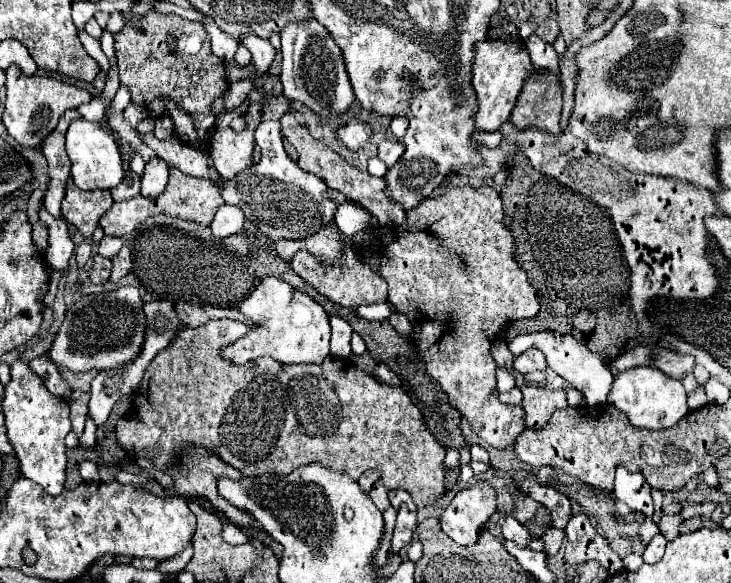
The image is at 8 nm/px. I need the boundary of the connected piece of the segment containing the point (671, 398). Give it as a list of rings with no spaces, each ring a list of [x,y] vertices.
[[[632,367],[620,371],[612,383],[612,391],[608,393],[608,403],[626,413],[630,423],[640,429],[668,429],[688,413],[686,391],[682,383],[654,367]]]

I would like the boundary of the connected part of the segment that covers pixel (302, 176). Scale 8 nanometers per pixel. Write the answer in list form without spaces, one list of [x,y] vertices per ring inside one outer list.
[[[262,121],[256,129],[254,129],[254,139],[262,149],[262,159],[246,169],[244,173],[240,173],[238,177],[230,179],[230,183],[226,187],[222,187],[222,197],[226,203],[234,203],[236,207],[240,207],[244,211],[244,215],[252,221],[256,221],[258,231],[276,241],[276,239],[306,239],[314,233],[318,233],[320,229],[324,229],[328,223],[332,223],[334,219],[334,211],[348,201],[348,197],[344,197],[338,191],[328,191],[328,187],[324,185],[324,181],[318,181],[316,175],[310,175],[306,171],[302,171],[286,153],[284,153],[284,145],[282,145],[282,133],[280,133],[280,123],[278,121]]]

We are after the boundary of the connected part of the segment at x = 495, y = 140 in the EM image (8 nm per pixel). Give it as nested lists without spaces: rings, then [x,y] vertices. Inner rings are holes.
[[[496,131],[496,133],[480,133],[478,135],[478,141],[484,143],[484,145],[488,145],[490,149],[494,149],[494,147],[500,147],[502,145],[504,135],[500,131]]]

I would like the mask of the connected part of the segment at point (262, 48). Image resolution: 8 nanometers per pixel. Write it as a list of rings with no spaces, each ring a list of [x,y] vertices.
[[[248,35],[248,37],[244,37],[242,45],[252,53],[252,61],[250,63],[254,65],[256,75],[260,75],[260,77],[266,75],[268,69],[270,69],[270,63],[274,61],[274,55],[276,55],[276,51],[270,45],[270,41],[264,41],[260,37]]]

